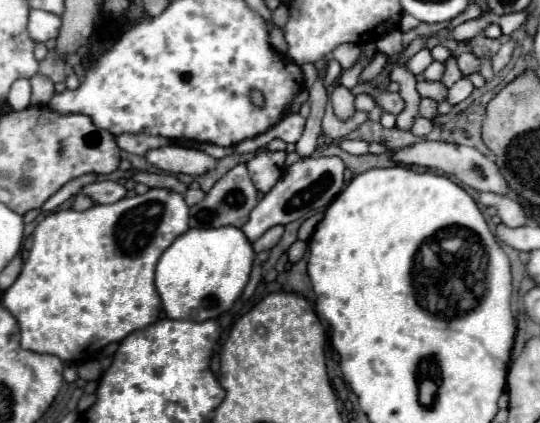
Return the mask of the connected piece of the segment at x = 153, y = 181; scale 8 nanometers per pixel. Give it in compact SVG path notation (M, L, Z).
M136 173L132 179L148 185L148 187L166 187L166 189L172 189L178 193L188 191L188 187L176 175L170 175L170 173Z

